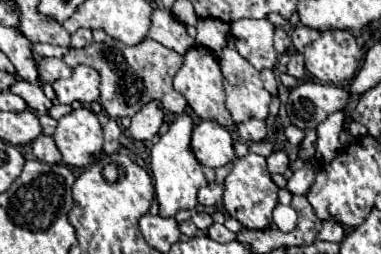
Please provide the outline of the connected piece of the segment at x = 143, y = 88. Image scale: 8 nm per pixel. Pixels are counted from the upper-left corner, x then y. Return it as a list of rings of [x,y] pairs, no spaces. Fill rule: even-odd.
[[[146,37],[142,43],[128,47],[120,43],[118,39],[106,39],[102,43],[92,41],[90,45],[82,49],[68,49],[68,53],[62,57],[62,61],[68,67],[76,65],[88,65],[94,71],[100,73],[100,105],[112,119],[122,119],[122,117],[134,117],[144,105],[150,101],[160,101],[162,109],[172,113],[172,115],[182,115],[188,107],[184,95],[174,91],[172,87],[172,77],[180,69],[184,57],[158,41]]]

